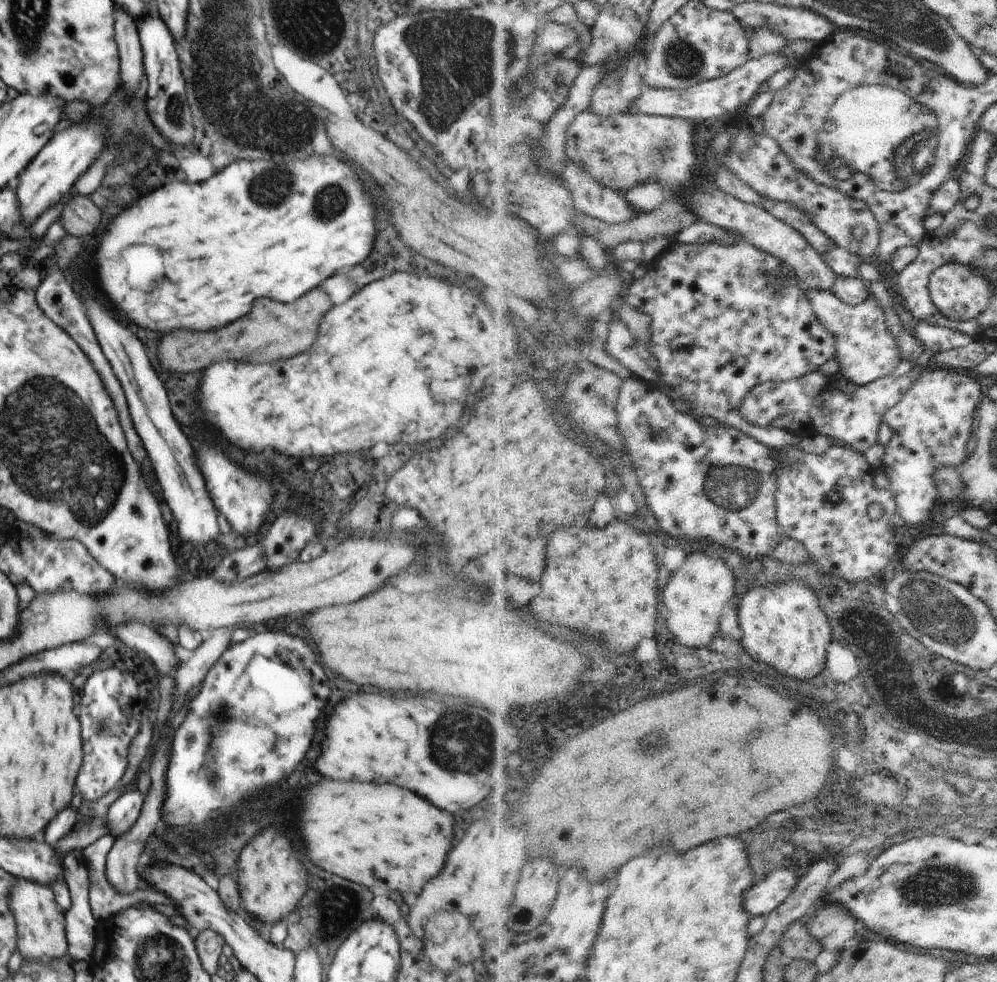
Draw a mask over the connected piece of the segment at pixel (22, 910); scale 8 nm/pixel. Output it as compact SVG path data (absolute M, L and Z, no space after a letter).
M17 878L11 890L9 905L17 924L17 949L24 961L47 965L57 959L67 959L69 942L65 914L54 899L52 887Z

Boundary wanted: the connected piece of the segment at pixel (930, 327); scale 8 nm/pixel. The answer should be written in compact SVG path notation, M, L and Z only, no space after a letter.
M928 321L919 322L916 326L918 340L924 347L934 352L946 352L958 347L966 346L971 339L965 334L948 327L939 327Z

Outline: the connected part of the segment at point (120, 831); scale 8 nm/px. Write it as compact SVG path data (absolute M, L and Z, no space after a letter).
M139 791L123 793L110 805L107 813L109 834L119 839L127 833L140 816L145 796Z

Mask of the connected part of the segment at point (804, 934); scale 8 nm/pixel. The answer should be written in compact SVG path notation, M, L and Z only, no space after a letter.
M804 920L796 921L789 927L782 948L785 961L806 959L816 962L818 956L826 950L823 942L810 932L808 922L804 923Z

